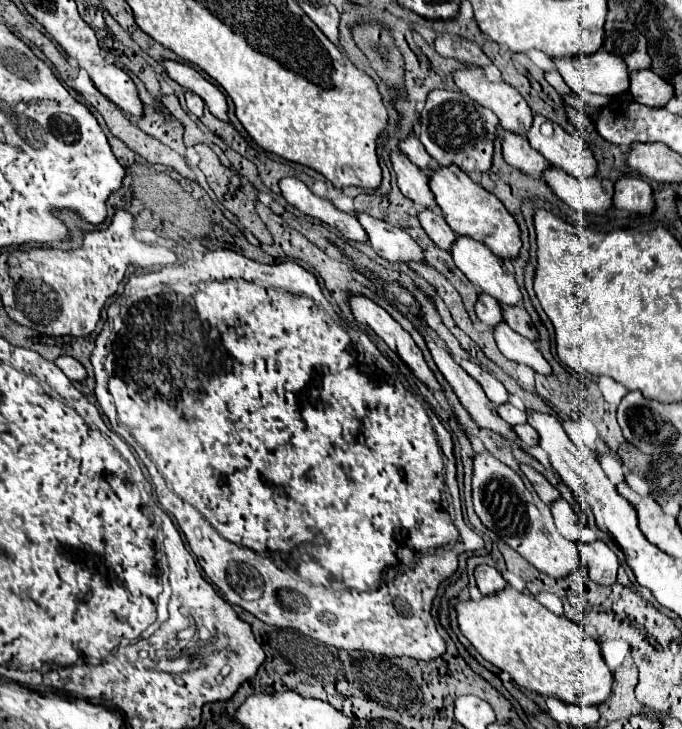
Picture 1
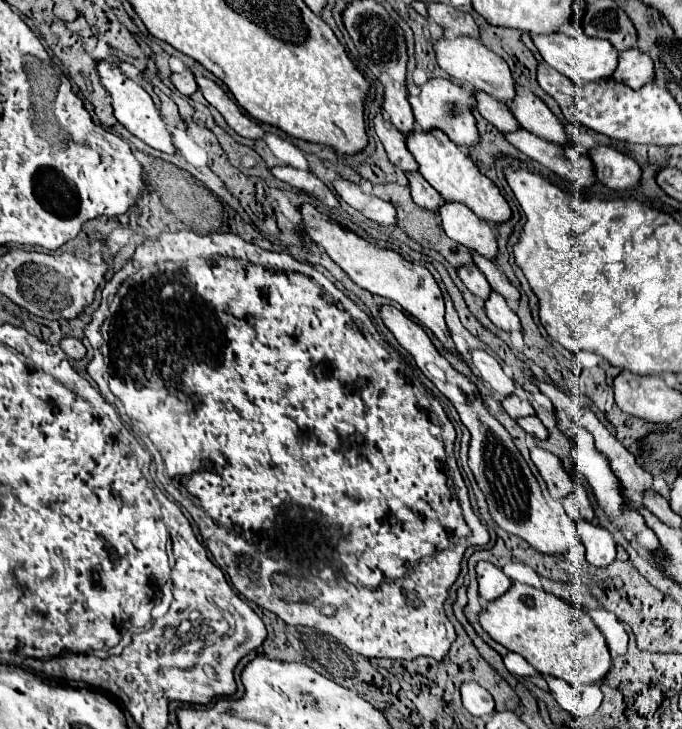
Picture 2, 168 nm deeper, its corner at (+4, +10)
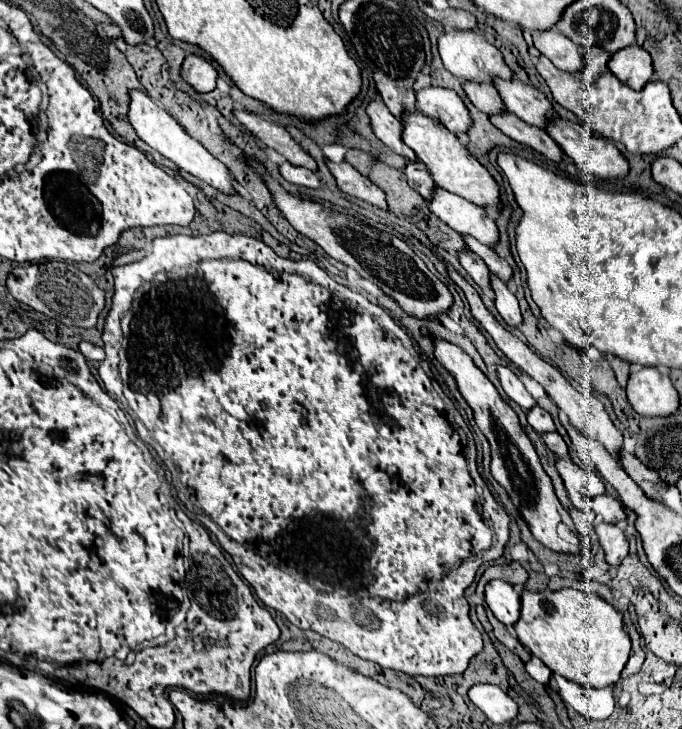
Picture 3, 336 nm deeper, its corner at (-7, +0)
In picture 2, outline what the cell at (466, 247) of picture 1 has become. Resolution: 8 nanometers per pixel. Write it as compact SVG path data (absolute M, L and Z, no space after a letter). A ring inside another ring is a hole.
M445 202L445 206L439 210L439 216L443 222L443 230L451 240L463 244L471 252L481 254L483 258L497 258L499 250L491 226L479 220L467 206Z

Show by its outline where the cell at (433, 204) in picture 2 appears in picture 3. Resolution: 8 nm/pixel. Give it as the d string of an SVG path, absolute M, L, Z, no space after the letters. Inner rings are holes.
M406 160L404 174L408 178L408 184L412 188L416 188L416 192L420 192L420 196L426 196L426 200L428 200L428 192L432 192L434 180L432 180L430 172L424 168L424 162L420 162L420 160L416 160L416 162Z

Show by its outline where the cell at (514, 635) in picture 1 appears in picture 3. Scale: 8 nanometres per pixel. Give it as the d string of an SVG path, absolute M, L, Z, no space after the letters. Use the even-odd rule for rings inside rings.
M574 588L554 592L524 590L520 620L514 628L520 644L532 656L538 656L554 674L582 686L614 686L630 656L630 636L624 632L622 614L600 596Z

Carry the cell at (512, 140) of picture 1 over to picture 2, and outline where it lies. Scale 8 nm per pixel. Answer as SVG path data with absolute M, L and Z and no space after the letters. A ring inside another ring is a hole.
M477 92L477 112L491 122L501 134L507 132L517 132L521 126L517 124L517 120L513 118L511 110L503 104L503 102L495 102L495 98L491 98L485 92Z

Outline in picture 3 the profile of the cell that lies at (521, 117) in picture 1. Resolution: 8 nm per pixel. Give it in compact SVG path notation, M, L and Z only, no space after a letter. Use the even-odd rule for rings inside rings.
M454 30L454 32L444 32L438 38L438 52L442 56L442 62L448 72L452 72L460 80L476 80L476 82L492 82L492 76L512 76L512 70L506 66L502 54L498 48L488 44L484 36L476 34L474 30Z

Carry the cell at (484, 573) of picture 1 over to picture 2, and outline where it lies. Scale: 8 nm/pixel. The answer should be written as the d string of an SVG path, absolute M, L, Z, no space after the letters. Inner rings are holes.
M491 562L477 564L477 580L479 580L479 596L487 602L505 594L511 586L511 580L501 572L501 568L493 566Z

